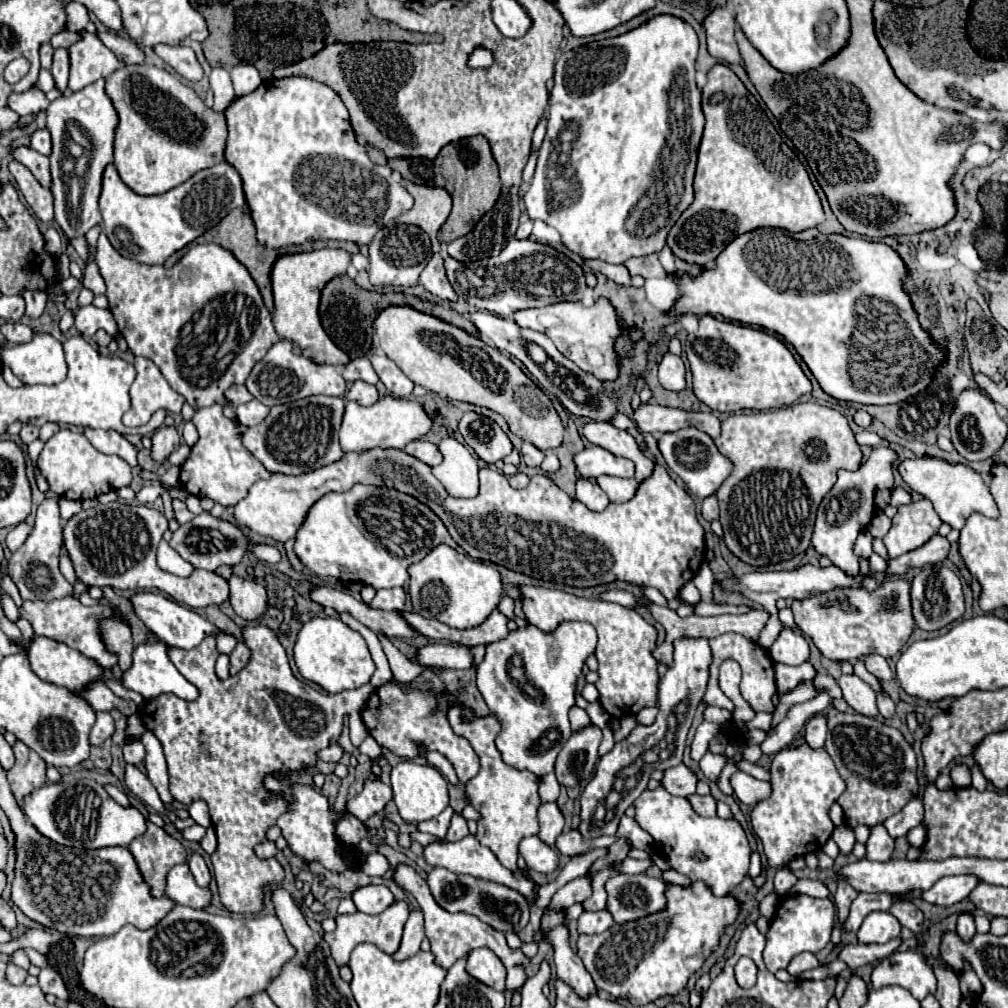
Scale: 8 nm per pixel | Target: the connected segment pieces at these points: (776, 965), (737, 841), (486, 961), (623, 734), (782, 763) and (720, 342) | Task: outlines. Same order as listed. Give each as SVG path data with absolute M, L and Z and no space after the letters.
M810 895L780 897L776 913L770 919L770 925L766 931L766 947L762 953L768 971L776 973L778 969L786 969L788 963L804 951L818 953L820 949L824 949L830 941L834 921L836 921L836 907L834 907L832 899L816 899Z
M664 787L654 791L646 789L634 807L638 825L654 837L656 845L664 845L664 853L678 873L684 873L692 881L706 883L716 897L728 895L746 879L752 849L736 819L700 817L684 797L674 797Z
M480 947L466 955L466 971L478 979L480 983L494 987L496 991L504 991L504 963L500 963L498 955L492 955L490 949Z
M632 715L620 719L620 729L614 731L614 741L616 741L616 743L618 743L618 741L624 741L624 739L634 731L634 727L636 727L636 719L634 719Z
M806 743L796 749L782 749L772 761L772 795L752 809L752 827L764 845L770 867L788 865L796 855L822 849L834 831L828 817L830 805L846 789L830 755Z
M712 315L700 317L700 327L686 341L686 355L694 375L694 393L710 409L734 413L738 409L774 409L792 405L796 399L812 391L810 379L776 337L762 329L740 323L720 321Z

